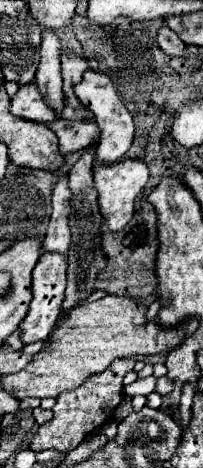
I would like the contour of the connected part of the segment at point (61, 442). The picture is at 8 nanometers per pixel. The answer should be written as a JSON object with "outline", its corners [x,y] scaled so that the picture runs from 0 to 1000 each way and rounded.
{"outline":[[[571,767],[532,793],[493,801],[453,801],[424,818],[404,818],[384,831],[355,831],[276,853],[266,865],[266,891],[256,900],[217,904],[187,912],[187,921],[148,938],[148,959],[158,964],[217,964],[217,959],[276,959],[276,964],[355,964],[374,959],[453,921],[493,917],[562,891],[562,874],[601,857],[601,810],[631,793],[660,788],[660,767]]]}

